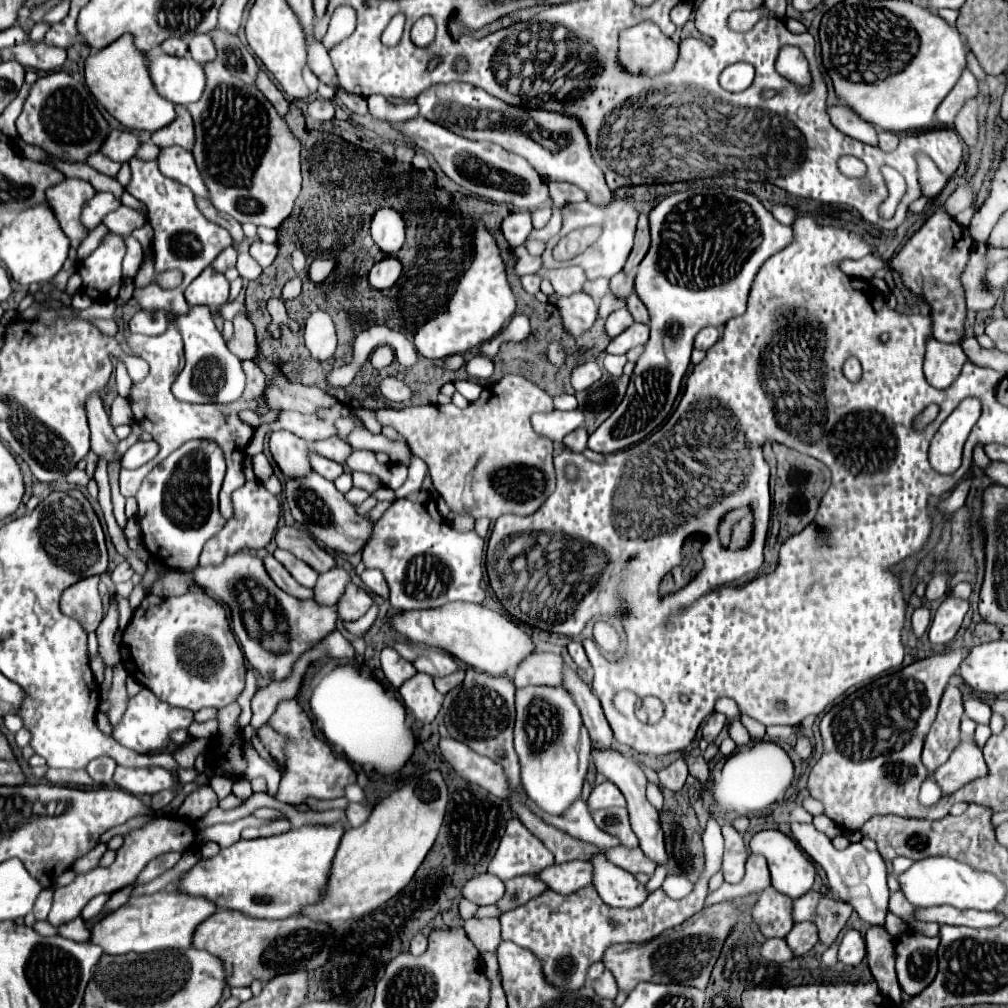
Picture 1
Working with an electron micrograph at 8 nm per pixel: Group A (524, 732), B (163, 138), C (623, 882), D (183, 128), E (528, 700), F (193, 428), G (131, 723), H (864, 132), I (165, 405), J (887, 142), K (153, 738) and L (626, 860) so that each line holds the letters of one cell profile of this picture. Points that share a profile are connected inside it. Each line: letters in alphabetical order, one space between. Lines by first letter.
A E
B D
C
F I
G K
H
J
L

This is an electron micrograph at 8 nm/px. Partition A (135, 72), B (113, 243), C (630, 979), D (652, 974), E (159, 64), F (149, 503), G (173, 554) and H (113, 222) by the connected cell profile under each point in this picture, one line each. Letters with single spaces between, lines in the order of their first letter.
A
B
C D
E
F G
H

